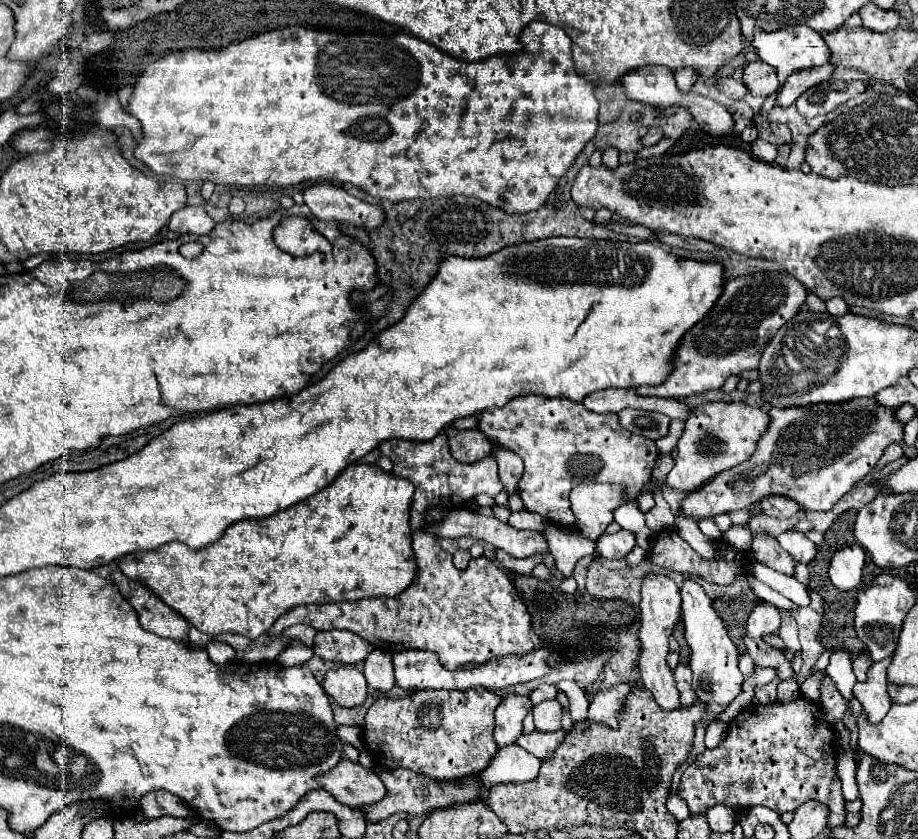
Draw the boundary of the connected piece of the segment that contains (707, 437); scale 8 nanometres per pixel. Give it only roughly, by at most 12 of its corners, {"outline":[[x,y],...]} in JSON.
{"outline":[[713,401],[685,421],[667,485],[689,493],[747,461],[765,409]]}

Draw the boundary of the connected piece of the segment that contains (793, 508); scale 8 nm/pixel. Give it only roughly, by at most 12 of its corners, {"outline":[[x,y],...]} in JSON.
{"outline":[[767,497],[761,501],[765,515],[789,519],[799,505],[787,497]]}

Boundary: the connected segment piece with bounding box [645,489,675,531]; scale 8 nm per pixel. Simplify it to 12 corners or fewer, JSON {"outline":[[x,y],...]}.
{"outline":[[661,489],[653,491],[655,507],[645,515],[651,531],[673,527],[675,515]]}

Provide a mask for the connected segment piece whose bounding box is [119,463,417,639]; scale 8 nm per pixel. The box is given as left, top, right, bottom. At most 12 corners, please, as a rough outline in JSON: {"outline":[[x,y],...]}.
{"outline":[[353,463],[119,567],[207,635],[417,577],[415,487]]}

